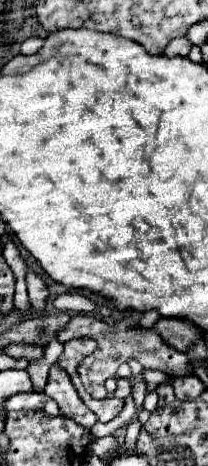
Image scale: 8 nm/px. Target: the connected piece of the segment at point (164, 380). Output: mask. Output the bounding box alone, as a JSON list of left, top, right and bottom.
[141,368,171,388]

